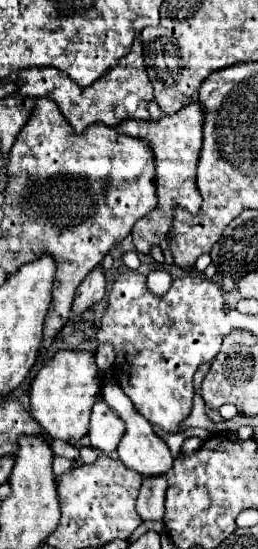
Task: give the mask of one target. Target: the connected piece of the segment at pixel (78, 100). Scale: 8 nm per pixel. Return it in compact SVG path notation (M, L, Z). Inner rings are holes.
M139 36L135 38L131 52L125 58L121 58L119 64L111 68L103 78L99 78L95 84L87 88L79 88L65 72L59 72L55 68L23 70L19 78L23 80L19 94L33 96L33 98L47 96L55 100L55 104L61 108L61 114L65 116L65 120L71 124L75 132L83 132L89 124L95 124L95 122L101 122L105 126L119 126L127 118L149 120L147 106L153 100L153 88L145 74L143 48L141 48Z

